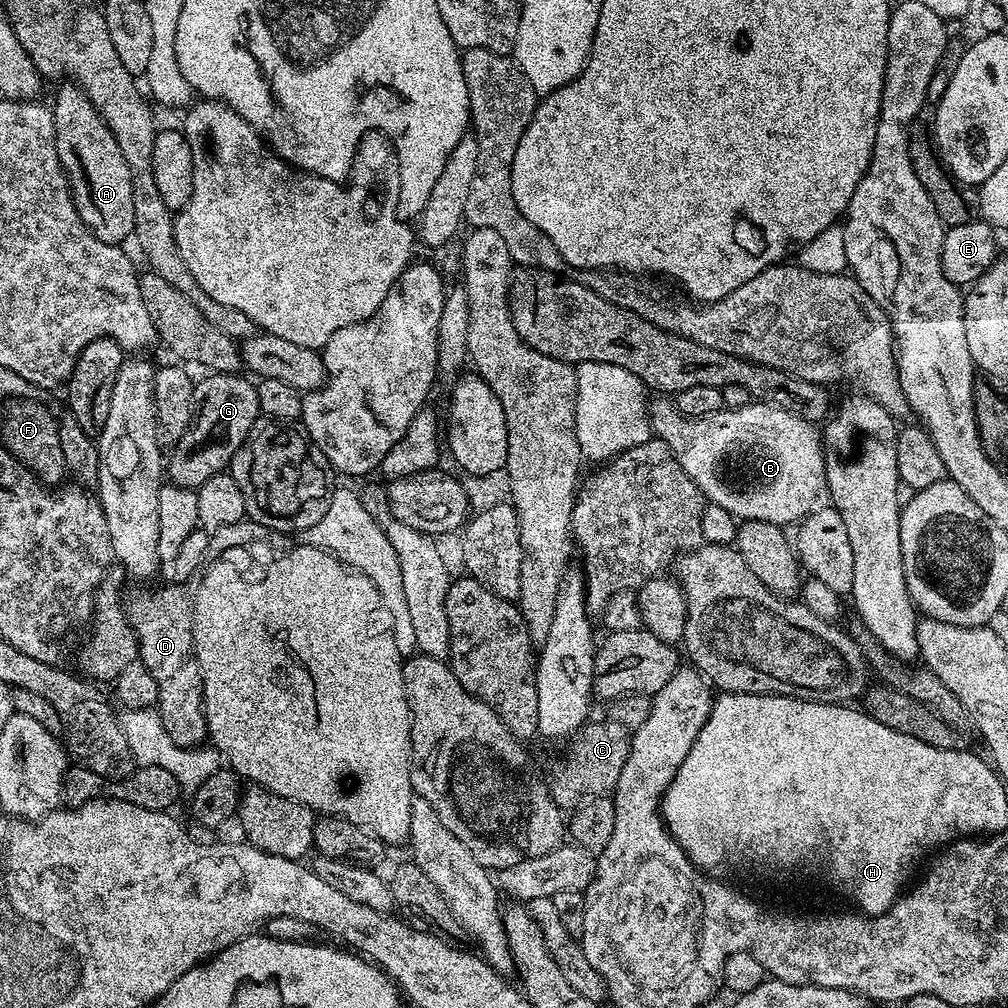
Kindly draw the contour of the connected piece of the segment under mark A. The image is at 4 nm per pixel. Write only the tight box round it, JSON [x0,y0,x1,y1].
[50,82,134,245]

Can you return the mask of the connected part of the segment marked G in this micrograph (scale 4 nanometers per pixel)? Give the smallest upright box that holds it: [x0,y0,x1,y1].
[166,372,262,490]

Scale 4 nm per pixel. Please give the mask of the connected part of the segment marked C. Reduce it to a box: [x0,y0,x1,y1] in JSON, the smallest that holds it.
[550,723,630,810]

